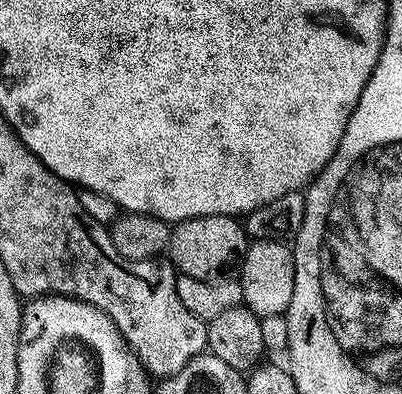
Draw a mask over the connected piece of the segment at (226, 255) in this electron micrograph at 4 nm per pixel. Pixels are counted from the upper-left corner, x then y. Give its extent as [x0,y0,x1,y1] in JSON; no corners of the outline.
[168,215,248,281]

